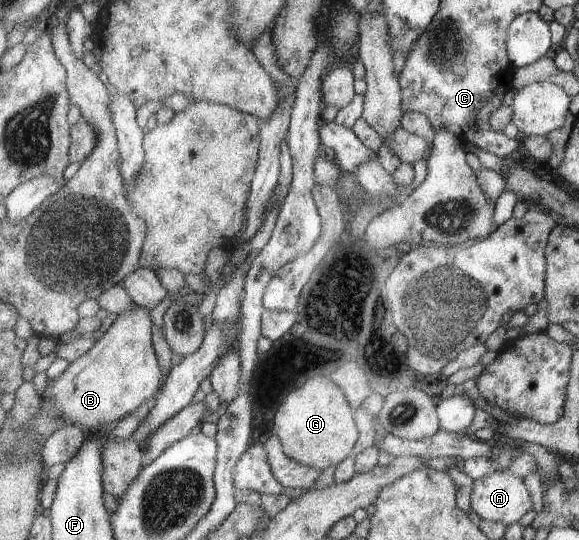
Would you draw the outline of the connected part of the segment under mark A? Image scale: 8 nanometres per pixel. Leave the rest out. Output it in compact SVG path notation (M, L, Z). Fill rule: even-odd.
M505 470L475 480L471 509L482 520L518 523L533 509L525 478Z

